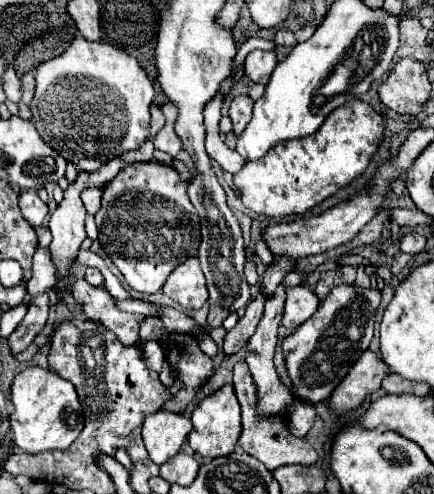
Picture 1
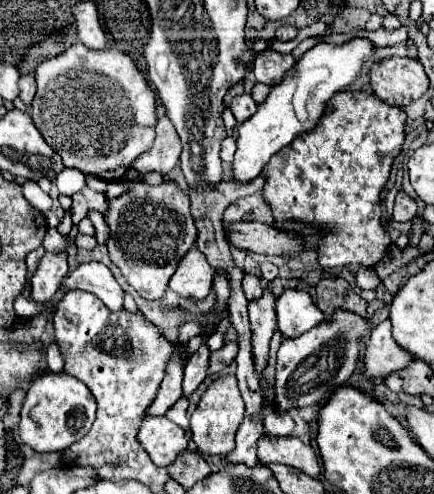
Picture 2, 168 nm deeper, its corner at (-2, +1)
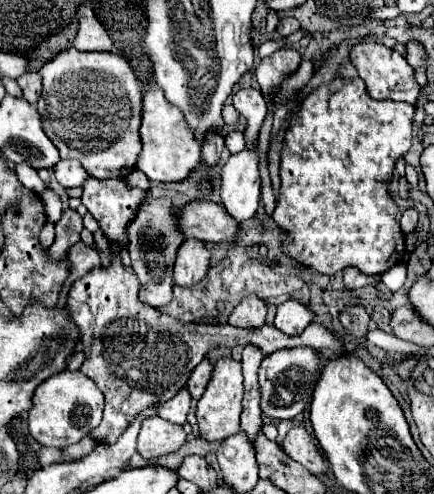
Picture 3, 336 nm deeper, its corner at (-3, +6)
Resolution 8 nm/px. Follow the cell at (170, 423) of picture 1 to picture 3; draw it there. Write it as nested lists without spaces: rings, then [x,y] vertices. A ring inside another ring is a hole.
[[[155,415],[147,417],[141,425],[137,453],[147,461],[155,461],[163,455],[175,453],[185,441],[187,433],[183,431],[183,427]]]

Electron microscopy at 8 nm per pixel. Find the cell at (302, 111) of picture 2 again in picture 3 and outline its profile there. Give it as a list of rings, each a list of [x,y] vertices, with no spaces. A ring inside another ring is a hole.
[[[243,149],[231,155],[221,173],[221,203],[227,213],[243,225],[259,207],[259,171],[257,149]]]

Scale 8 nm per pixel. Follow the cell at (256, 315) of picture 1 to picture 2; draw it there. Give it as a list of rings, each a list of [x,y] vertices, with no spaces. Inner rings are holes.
[[[224,342],[224,346],[216,352],[210,354],[210,368],[208,368],[208,374],[216,374],[220,372],[222,368],[226,368],[238,354],[238,344],[236,342]]]

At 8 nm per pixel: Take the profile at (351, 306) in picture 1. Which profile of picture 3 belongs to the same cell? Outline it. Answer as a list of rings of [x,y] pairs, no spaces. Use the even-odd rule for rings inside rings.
[[[309,347],[281,349],[279,353],[267,355],[259,367],[259,389],[261,389],[261,413],[273,421],[293,419],[311,401],[313,387],[319,379],[319,365],[323,359]]]

